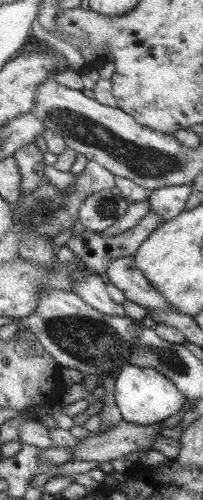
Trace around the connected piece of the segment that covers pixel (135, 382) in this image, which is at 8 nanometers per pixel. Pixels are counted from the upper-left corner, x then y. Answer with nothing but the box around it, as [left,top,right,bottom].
[115,365,186,426]

